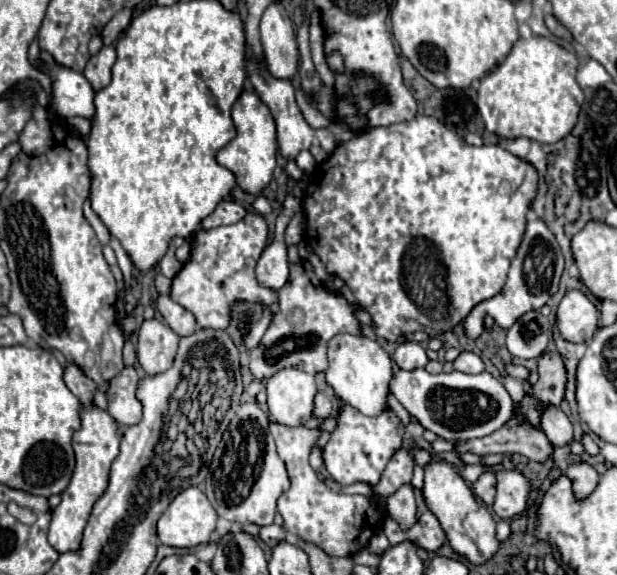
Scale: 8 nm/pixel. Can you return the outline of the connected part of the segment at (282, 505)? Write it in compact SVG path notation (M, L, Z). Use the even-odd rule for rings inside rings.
M272 423L270 431L276 439L278 455L284 459L292 481L290 489L282 493L278 499L278 513L284 517L286 531L298 539L318 545L324 553L332 557L354 555L362 547L366 547L370 537L376 535L384 523L378 503L372 497L334 493L320 481L320 477L308 463L308 455L318 439L318 433L314 429L286 427ZM370 519L372 519L372 529L370 529Z

